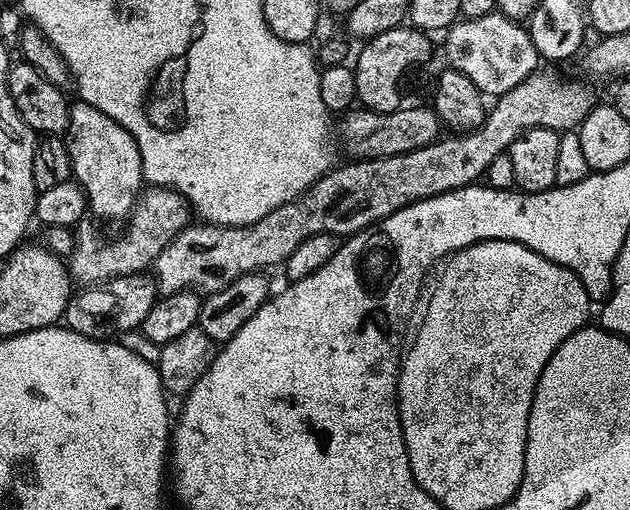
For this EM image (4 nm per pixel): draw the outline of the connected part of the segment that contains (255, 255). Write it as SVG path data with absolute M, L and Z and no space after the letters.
M538 67L523 83L511 87L502 97L496 98L488 106L485 121L478 129L466 132L464 135L449 135L446 141L434 139L430 145L419 147L410 153L401 153L398 157L377 157L374 161L360 159L350 160L350 165L330 168L322 177L298 195L294 201L283 203L283 207L275 207L263 219L250 225L215 225L212 223L190 224L182 231L157 257L155 262L155 280L162 294L181 293L184 289L194 291L205 289L206 294L218 293L227 283L239 279L242 273L269 271L272 265L284 266L285 260L311 235L320 233L335 233L352 235L382 221L387 215L399 211L416 201L434 197L440 193L450 193L456 189L480 182L486 176L491 161L495 155L506 152L509 144L516 137L522 136L526 129L555 129L558 131L573 131L587 119L593 106L598 104L599 97L593 94L593 89L585 81L576 81L573 77L560 77L553 67Z

